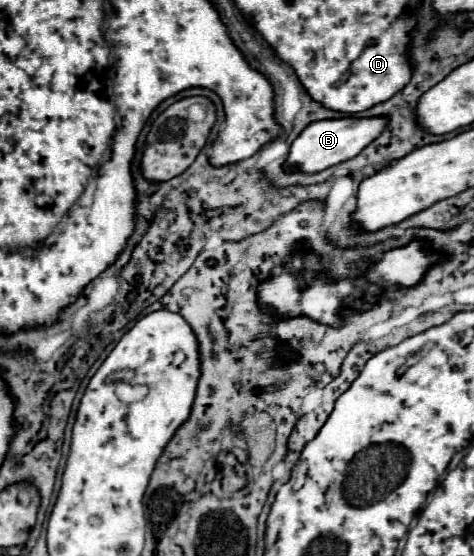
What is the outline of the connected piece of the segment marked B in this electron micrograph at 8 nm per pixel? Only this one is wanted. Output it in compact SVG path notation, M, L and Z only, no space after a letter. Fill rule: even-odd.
M345 116L345 118L311 122L299 134L299 138L291 144L291 152L289 152L289 158L287 158L287 168L289 170L297 168L301 172L319 172L319 170L325 170L329 166L351 160L365 146L369 146L373 140L377 140L385 128L387 128L387 118L383 118L383 116L375 116L375 118Z

